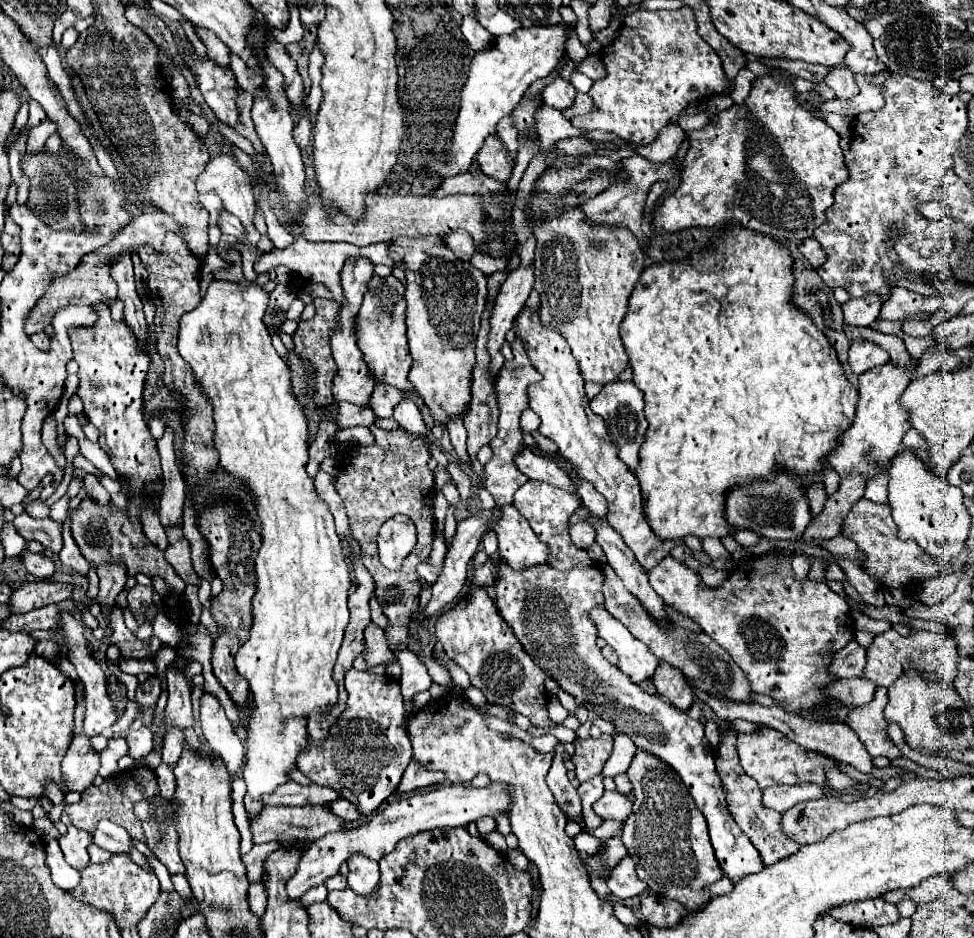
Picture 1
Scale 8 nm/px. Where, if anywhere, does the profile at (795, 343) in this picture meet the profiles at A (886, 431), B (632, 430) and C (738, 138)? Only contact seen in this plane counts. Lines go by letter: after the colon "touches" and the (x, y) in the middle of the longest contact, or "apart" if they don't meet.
A: touches (850, 423)
B: touches (646, 420)
C: touches (750, 229)

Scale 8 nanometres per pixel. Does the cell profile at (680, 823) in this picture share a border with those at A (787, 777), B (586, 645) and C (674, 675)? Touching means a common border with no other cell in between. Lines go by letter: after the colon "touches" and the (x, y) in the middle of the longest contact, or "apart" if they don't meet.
A: apart
B: touches (698, 810)
C: apart

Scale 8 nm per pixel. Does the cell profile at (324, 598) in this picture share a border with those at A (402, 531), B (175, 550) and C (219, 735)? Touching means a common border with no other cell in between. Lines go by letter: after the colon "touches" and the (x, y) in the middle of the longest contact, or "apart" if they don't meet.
A: apart
B: apart
C: touches (243, 755)

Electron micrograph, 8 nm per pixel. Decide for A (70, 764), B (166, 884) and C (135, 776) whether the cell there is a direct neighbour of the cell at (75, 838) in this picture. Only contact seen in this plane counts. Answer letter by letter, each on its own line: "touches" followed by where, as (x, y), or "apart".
A: apart
B: apart
C: touches (81, 828)

